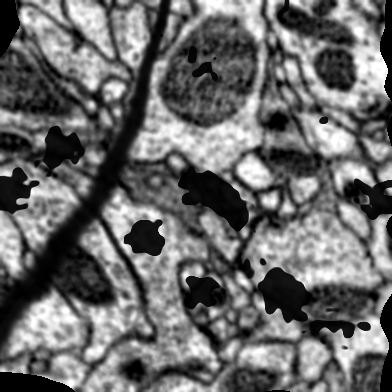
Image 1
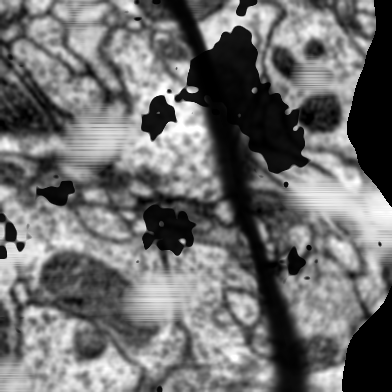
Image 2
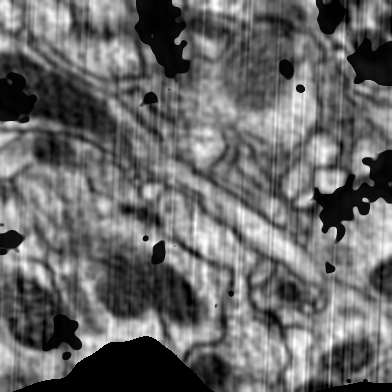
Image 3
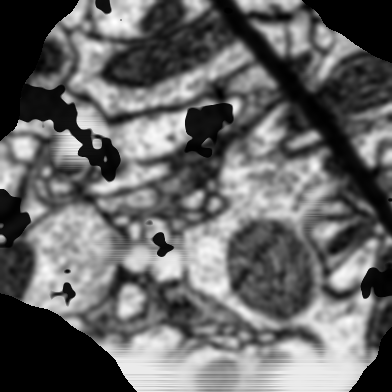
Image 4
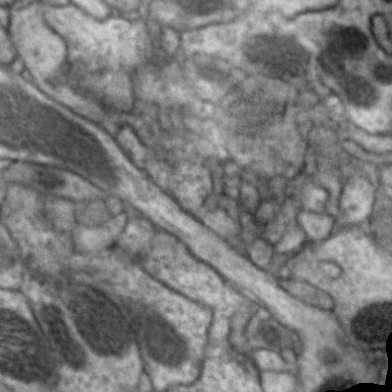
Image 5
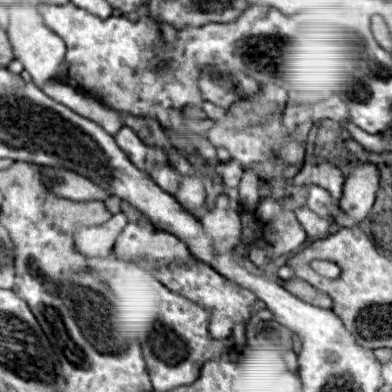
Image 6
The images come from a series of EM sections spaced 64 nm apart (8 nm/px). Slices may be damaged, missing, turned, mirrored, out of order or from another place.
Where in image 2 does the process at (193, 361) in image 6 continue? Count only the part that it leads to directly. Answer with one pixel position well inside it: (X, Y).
(124, 284)

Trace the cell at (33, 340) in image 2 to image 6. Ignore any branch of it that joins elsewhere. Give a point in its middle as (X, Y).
(107, 375)

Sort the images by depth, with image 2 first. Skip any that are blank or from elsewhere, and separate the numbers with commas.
2, 1, 4, 3, 5, 6

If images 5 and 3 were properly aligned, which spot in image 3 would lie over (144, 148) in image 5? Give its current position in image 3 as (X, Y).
(155, 112)

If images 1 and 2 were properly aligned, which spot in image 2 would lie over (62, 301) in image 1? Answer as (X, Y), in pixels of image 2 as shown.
(117, 352)

